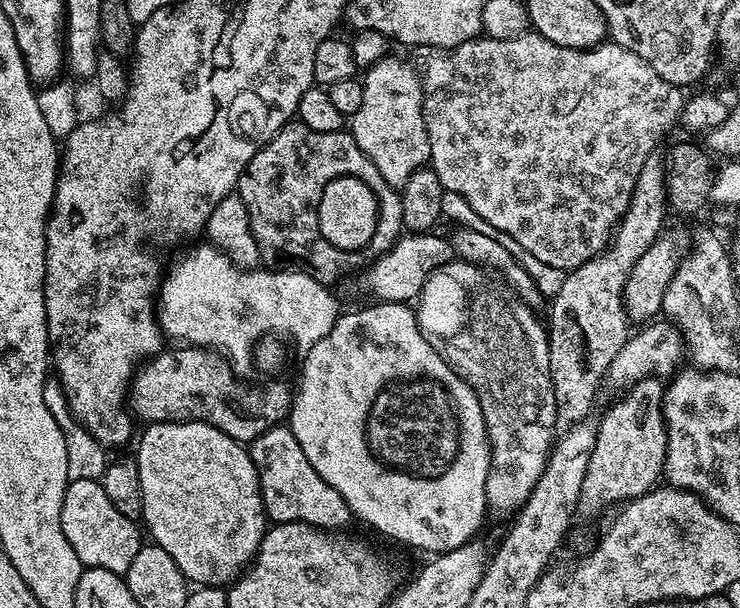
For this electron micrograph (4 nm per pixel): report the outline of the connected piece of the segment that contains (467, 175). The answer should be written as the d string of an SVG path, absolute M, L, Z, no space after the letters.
M535 30L524 32L521 36L514 38L477 38L475 40L467 40L459 44L457 48L451 49L450 54L447 51L440 50L425 62L422 67L422 83L424 86L424 121L426 122L426 134L430 142L430 154L428 159L430 167L434 170L434 174L438 174L440 184L444 187L445 192L453 192L454 194L462 194L462 198L466 198L466 202L470 202L470 206L474 206L474 210L478 210L478 214L482 214L482 218L486 218L486 222L490 222L490 226L497 228L499 232L506 233L510 238L514 238L514 242L521 244L525 250L530 250L530 254L534 254L534 258L538 258L538 262L548 264L552 268L561 270L571 270L582 266L586 261L599 256L602 251L609 245L609 241L613 239L613 233L616 231L617 225L624 216L624 212L628 208L631 200L631 194L634 190L635 180L638 178L639 171L642 170L642 164L646 162L646 158L651 152L657 151L658 143L668 131L680 119L680 108L684 105L686 96L677 85L666 82L656 73L650 65L642 58L638 58L638 54L634 54L630 50L626 50L620 44L605 42L597 44L595 48L567 48L566 46L558 46L554 42L550 42L546 38L542 38Z

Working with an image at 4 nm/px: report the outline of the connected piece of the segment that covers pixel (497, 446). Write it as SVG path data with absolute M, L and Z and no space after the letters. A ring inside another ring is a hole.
M459 258L449 260L428 275L414 311L422 338L426 338L426 342L430 342L430 346L434 346L446 363L471 386L482 406L482 418L488 427L488 448L492 451L492 465L486 478L489 509L493 513L513 513L532 492L548 462L554 443L552 430L557 427L545 325L536 321L532 313L535 311L524 304L503 279L481 265Z

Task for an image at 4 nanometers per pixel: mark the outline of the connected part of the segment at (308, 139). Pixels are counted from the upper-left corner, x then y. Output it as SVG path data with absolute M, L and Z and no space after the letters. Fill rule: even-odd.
M289 122L276 133L269 144L260 148L258 154L254 154L254 158L250 158L246 170L240 175L238 195L246 206L250 230L260 250L260 259L269 269L294 270L294 260L284 256L300 256L300 246L290 246L294 242L288 242L290 238L294 240L294 232L288 232L292 212L284 212L288 208L284 202L284 194L288 194L288 174L298 174L308 162L328 162L330 156L358 156L356 151L359 149L347 131L319 132L310 130L310 126L305 124Z

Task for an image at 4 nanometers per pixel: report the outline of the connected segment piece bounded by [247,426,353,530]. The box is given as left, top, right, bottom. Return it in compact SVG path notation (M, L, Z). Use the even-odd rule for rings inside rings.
M273 426L247 445L250 458L258 470L260 493L264 503L264 515L272 524L311 524L314 528L337 530L344 528L348 520L353 519L352 511L346 506L342 494L334 490L310 466L306 454L302 454L302 446L298 446L298 438L294 438L291 427Z

